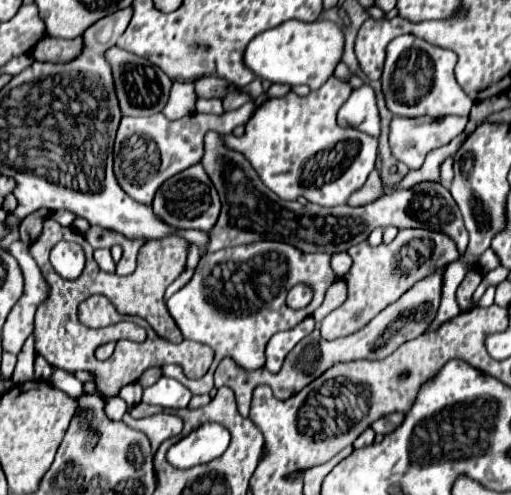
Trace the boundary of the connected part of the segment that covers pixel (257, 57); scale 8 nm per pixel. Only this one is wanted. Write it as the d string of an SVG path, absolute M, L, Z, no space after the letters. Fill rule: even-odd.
M287 21L279 27L257 35L245 51L245 63L251 67L259 79L269 79L271 83L287 85L307 85L319 89L335 71L343 57L345 37L337 23L333 21Z

